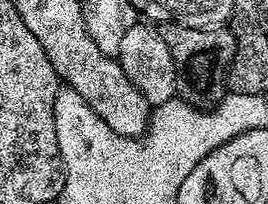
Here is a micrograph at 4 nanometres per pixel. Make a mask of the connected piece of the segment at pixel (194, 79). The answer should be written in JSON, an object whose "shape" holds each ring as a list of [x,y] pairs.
{"shape":[[[162,23],[159,30],[163,37],[167,50],[171,52],[171,61],[175,61],[175,85],[177,95],[185,103],[190,103],[199,111],[211,111],[227,94],[227,84],[229,81],[229,66],[235,57],[237,42],[232,30],[228,26],[220,27],[188,27],[178,23]]]}

